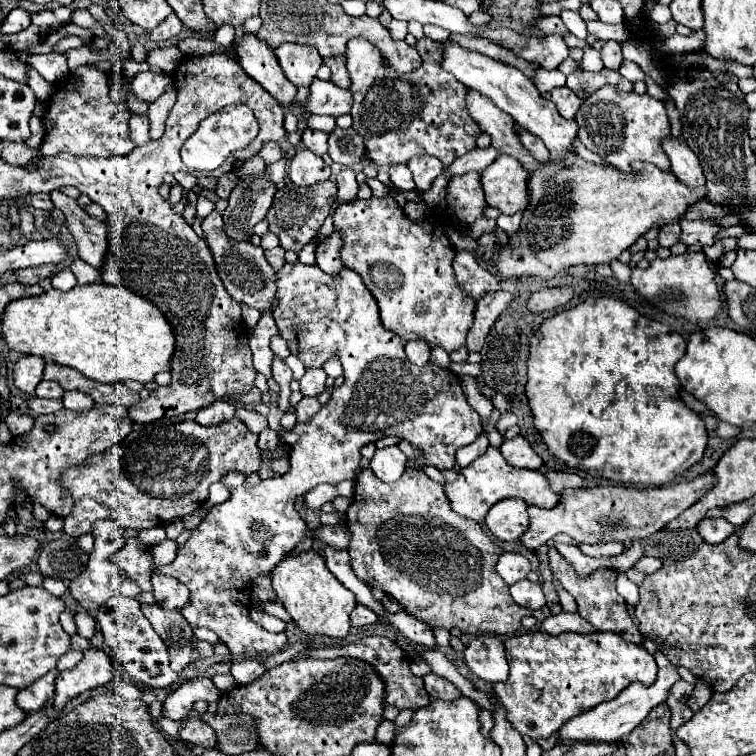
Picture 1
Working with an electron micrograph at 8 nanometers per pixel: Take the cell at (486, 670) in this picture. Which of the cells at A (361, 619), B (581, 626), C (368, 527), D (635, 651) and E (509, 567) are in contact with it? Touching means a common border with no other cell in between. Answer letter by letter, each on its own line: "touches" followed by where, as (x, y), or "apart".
A: apart
B: apart
C: touches (491, 635)
D: touches (507, 664)
E: apart

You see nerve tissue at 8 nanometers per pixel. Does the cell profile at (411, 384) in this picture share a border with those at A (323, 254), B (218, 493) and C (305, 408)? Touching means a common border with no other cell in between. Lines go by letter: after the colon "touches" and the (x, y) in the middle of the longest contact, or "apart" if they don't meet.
A: touches (327, 273)
B: touches (222, 501)
C: touches (312, 417)

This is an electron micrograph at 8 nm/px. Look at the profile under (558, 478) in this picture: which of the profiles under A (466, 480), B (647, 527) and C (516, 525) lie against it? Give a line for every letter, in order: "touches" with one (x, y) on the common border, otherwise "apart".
A: touches (550, 485)
B: touches (574, 488)
C: apart

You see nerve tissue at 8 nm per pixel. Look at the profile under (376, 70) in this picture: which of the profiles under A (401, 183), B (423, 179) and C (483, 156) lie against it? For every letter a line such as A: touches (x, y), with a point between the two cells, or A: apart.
A: touches (397, 163)
B: touches (429, 155)
C: touches (462, 155)

